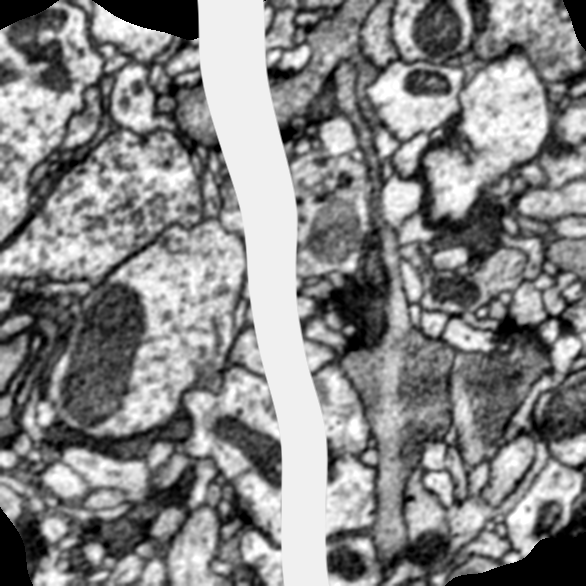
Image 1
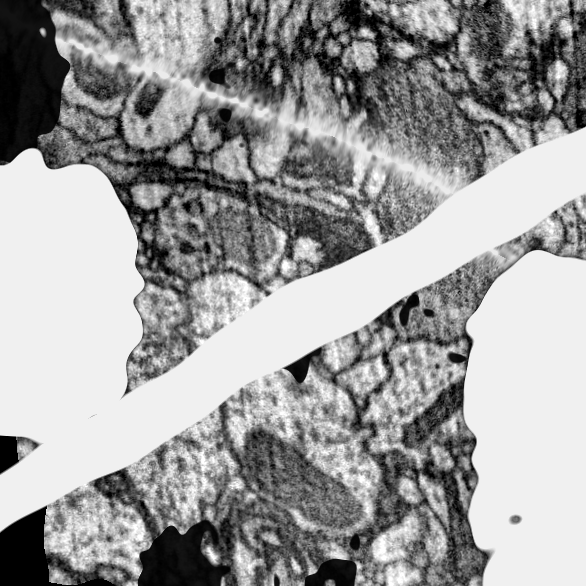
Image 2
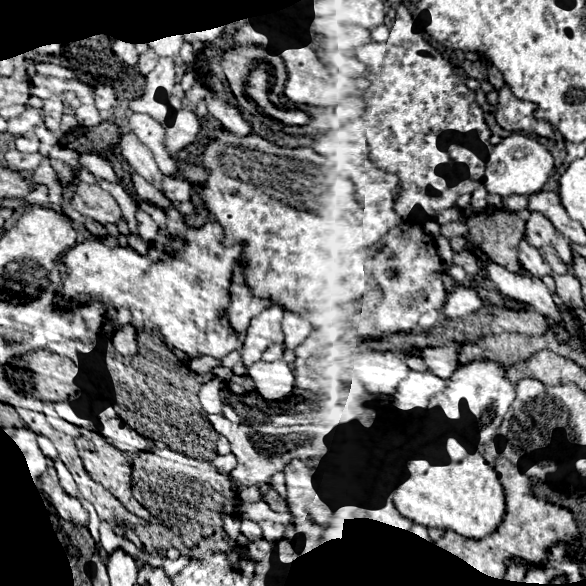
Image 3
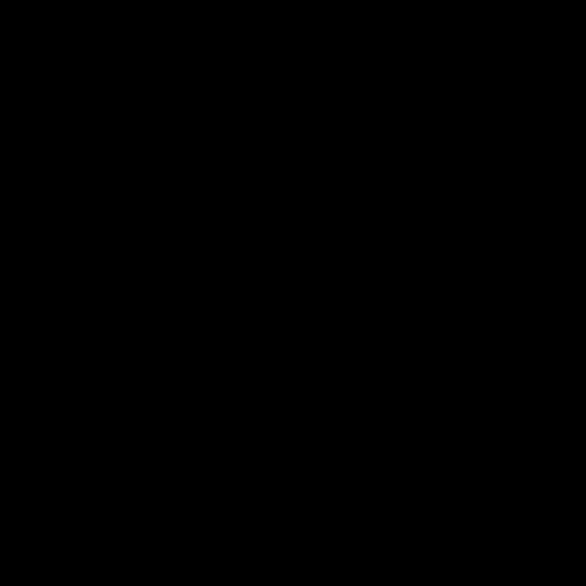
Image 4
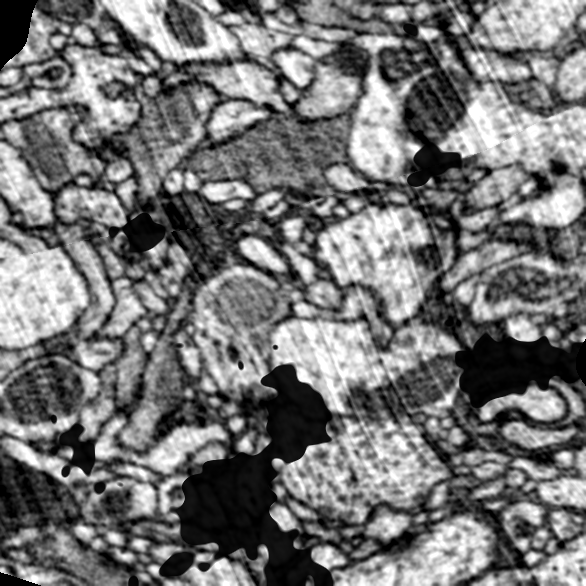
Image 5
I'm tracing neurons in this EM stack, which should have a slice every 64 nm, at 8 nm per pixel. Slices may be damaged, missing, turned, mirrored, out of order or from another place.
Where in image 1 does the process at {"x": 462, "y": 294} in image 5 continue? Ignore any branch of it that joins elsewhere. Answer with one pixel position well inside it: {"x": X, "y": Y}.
{"x": 158, "y": 455}

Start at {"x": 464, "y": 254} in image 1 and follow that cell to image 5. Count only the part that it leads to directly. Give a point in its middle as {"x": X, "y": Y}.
{"x": 74, "y": 201}

